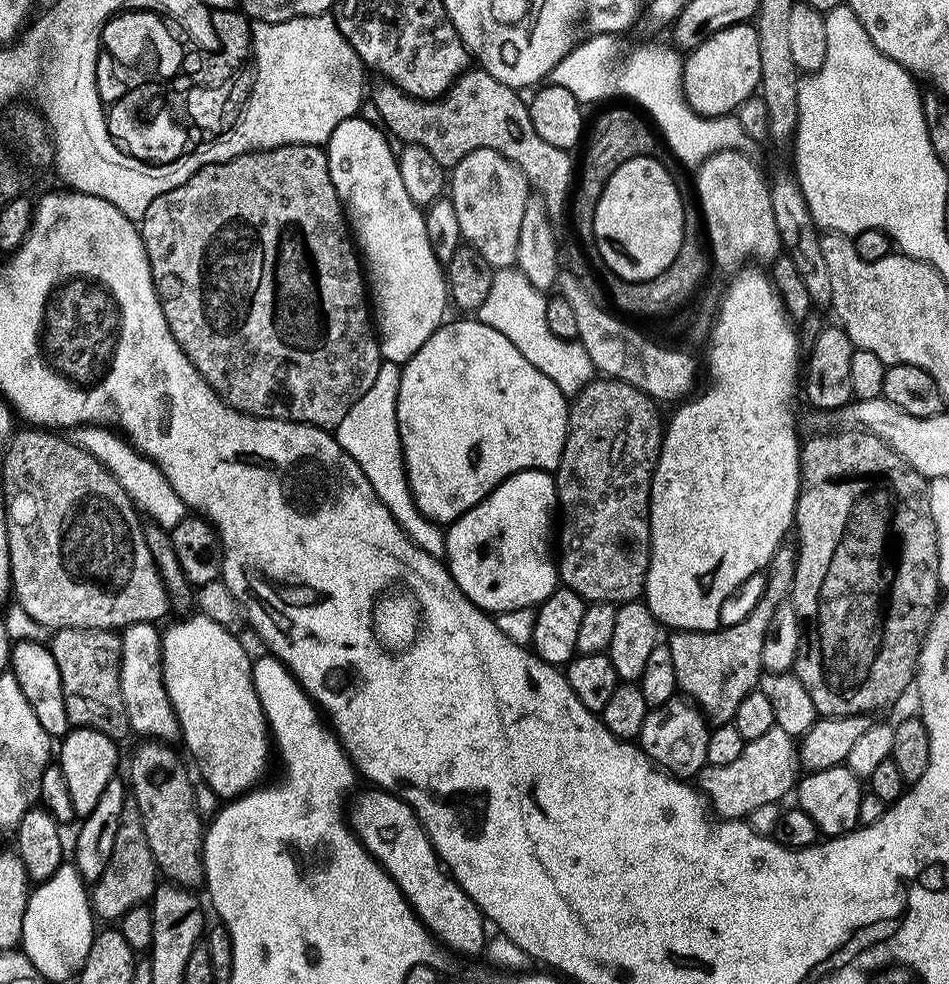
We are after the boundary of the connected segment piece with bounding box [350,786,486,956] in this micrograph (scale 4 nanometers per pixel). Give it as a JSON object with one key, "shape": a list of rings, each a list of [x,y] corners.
{"shape":[[[375,786],[367,790],[350,808],[350,827],[364,849],[388,871],[398,890],[408,899],[408,905],[416,911],[416,917],[449,953],[476,956],[480,952],[481,955],[486,948],[484,914],[436,857],[415,810],[392,792]]]}

